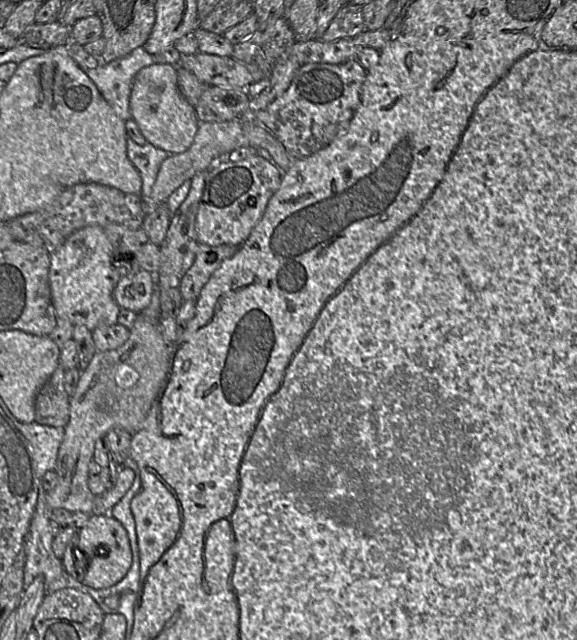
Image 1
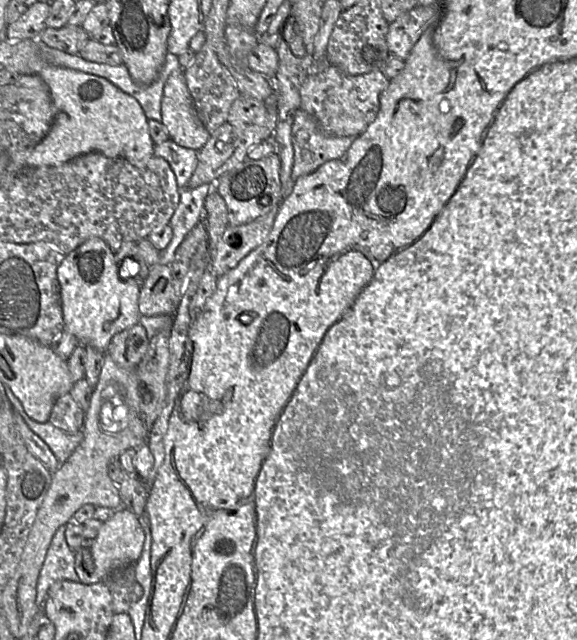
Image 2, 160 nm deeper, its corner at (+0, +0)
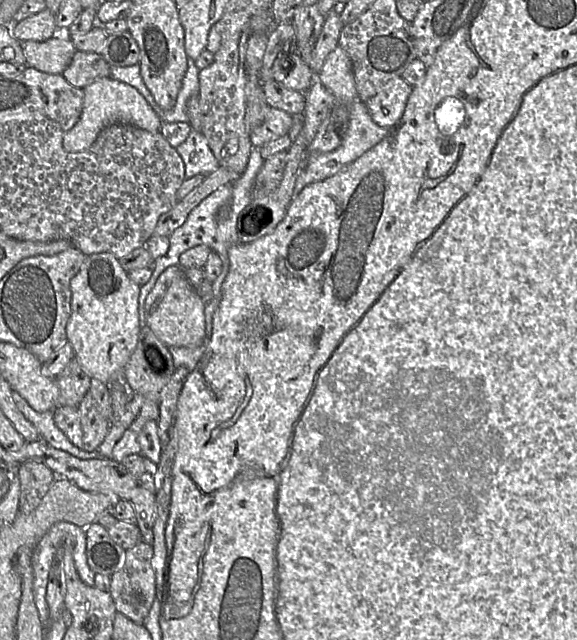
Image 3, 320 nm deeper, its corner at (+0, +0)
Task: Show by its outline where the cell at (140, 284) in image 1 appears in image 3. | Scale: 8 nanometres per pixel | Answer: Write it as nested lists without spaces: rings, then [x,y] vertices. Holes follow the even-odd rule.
[[[170,266],[157,279],[145,300],[147,325],[168,347],[197,347],[206,336],[205,302],[195,291],[179,266]]]

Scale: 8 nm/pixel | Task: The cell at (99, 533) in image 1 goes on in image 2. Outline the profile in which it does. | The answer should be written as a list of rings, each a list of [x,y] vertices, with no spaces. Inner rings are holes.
[[[123,508],[115,510],[89,547],[98,579],[105,582],[115,571],[134,565],[142,553],[144,539],[138,517]]]

